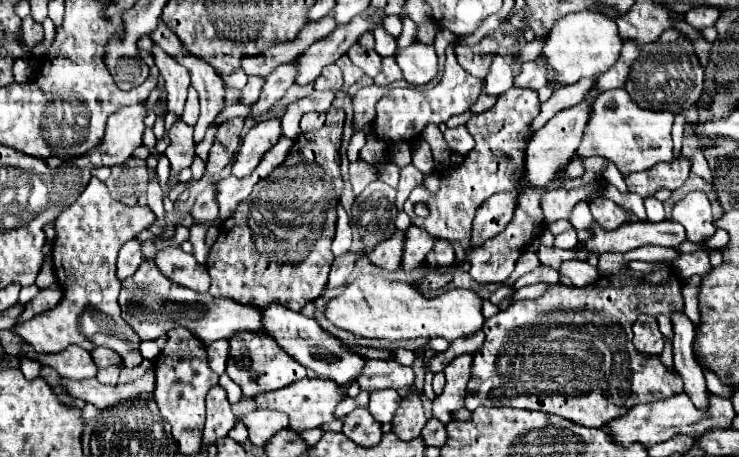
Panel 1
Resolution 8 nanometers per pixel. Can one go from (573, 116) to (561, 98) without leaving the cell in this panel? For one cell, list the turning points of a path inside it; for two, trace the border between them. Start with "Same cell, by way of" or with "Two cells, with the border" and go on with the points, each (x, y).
Two cells, with the border (530, 136), (534, 136), (534, 133), (537, 133), (546, 125), (556, 113), (582, 102), (583, 98), (587, 97), (588, 91), (592, 88)

